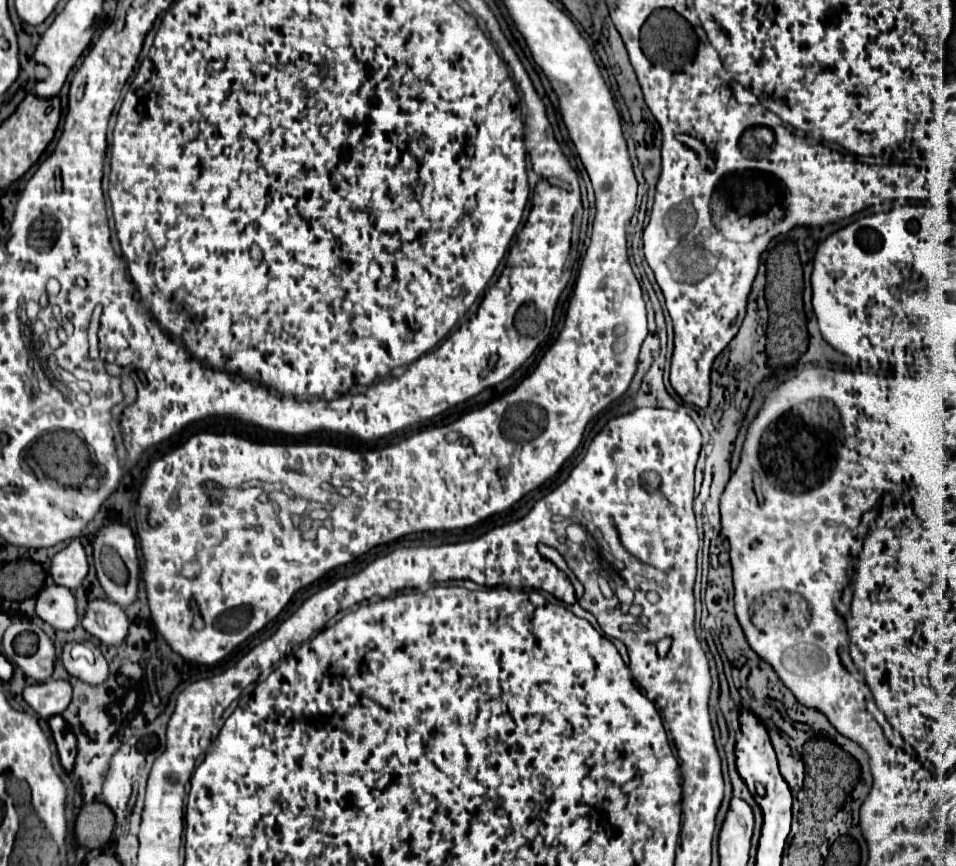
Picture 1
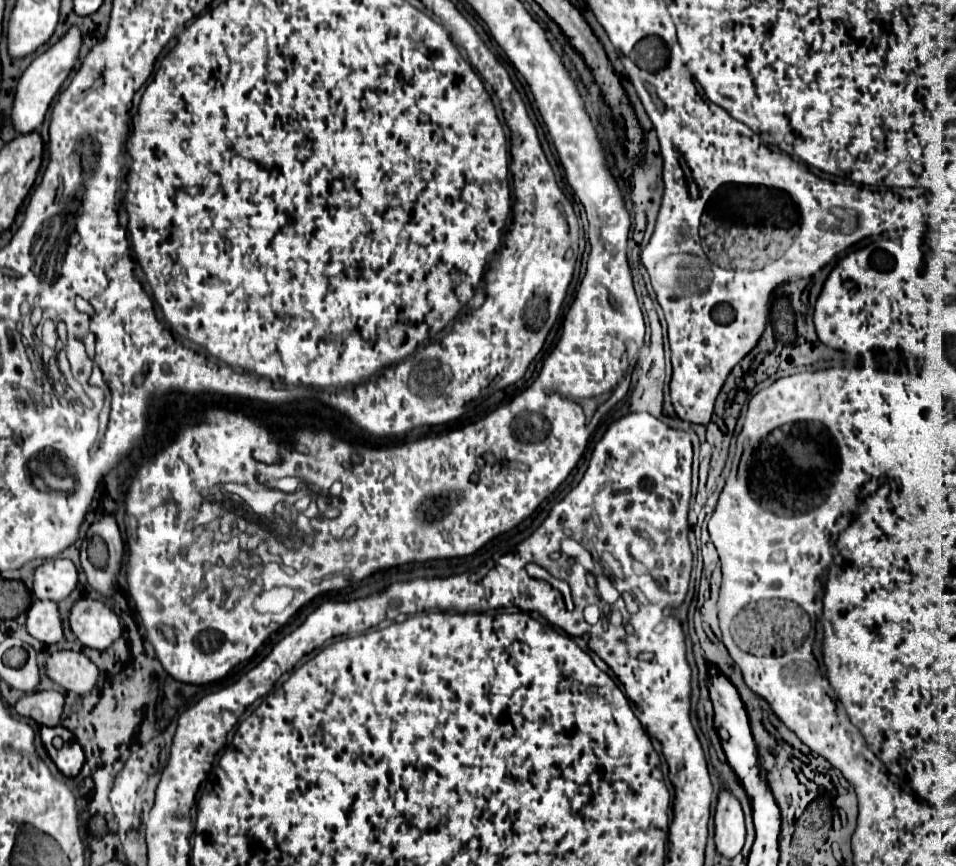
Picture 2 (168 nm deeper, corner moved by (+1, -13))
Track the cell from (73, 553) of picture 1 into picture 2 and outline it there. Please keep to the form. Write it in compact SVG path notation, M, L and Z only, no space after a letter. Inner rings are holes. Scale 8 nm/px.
M55 558L35 570L33 594L39 600L65 600L77 586L77 566L69 558Z

